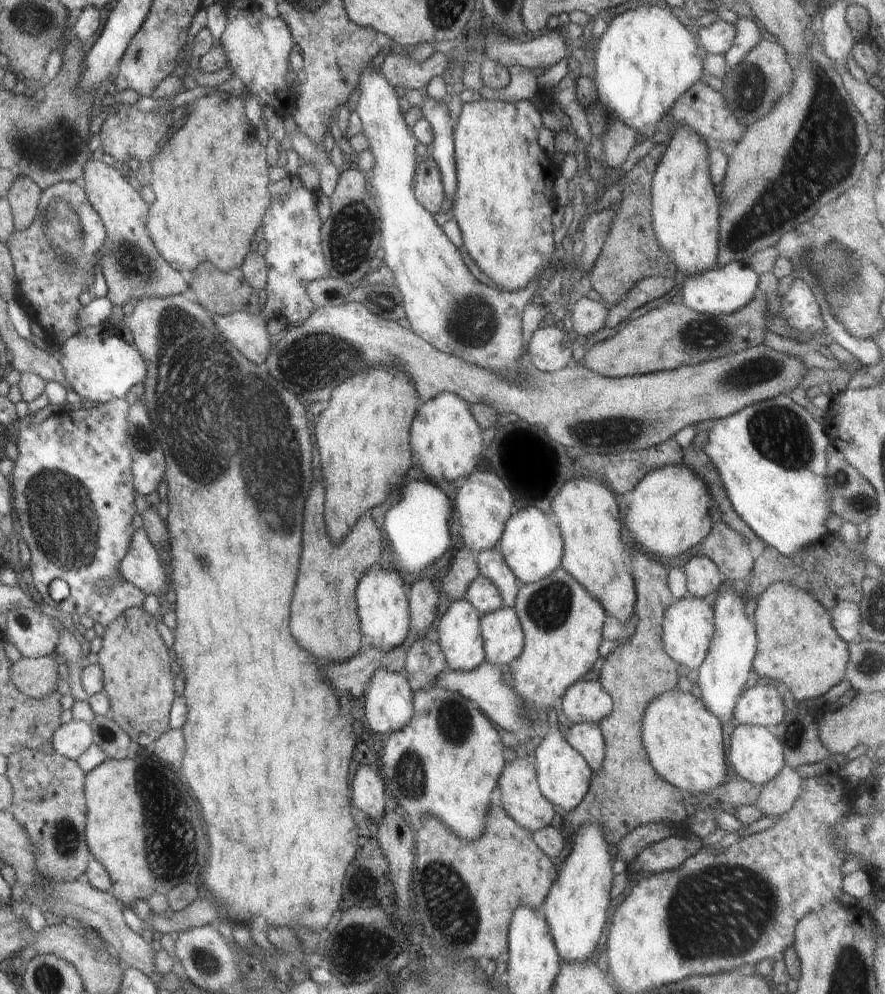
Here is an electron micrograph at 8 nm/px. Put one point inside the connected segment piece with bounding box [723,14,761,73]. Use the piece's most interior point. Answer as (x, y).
(747, 35)

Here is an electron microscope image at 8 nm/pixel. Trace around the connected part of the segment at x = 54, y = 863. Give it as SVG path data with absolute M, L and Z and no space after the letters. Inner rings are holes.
M22 749L8 757L8 770L5 772L13 780L15 797L13 806L9 809L18 824L28 834L36 848L36 866L38 872L52 880L72 882L86 872L90 862L88 840L85 838L85 826L88 820L88 806L85 800L85 773L77 761L62 756L58 752L47 753Z

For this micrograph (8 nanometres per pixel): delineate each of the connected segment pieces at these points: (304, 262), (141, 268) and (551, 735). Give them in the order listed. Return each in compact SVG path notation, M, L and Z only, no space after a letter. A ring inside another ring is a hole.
M289 174L284 180L270 181L271 203L262 220L262 236L266 240L266 253L263 255L267 266L266 301L260 315L268 322L272 318L287 318L290 326L309 320L315 306L306 292L310 282L329 276L321 245L320 230L324 220L318 213L318 194L308 190L298 176Z
M90 159L85 168L85 177L81 184L89 201L97 208L97 213L104 219L106 230L110 236L106 238L106 246L102 246L103 255L98 258L104 282L108 291L106 298L115 307L125 309L128 302L137 303L140 298L164 298L172 295L185 294L190 296L190 281L183 273L174 270L156 250L152 238L146 234L144 222L148 216L148 206L136 194L136 188L124 180L118 170L110 168L110 164Z
M557 706L551 707L546 712L550 720L550 728L546 730L546 736L540 741L535 757L536 776L538 788L542 796L552 804L558 811L565 813L571 811L581 804L586 792L590 787L592 773L588 762L584 760L582 754L575 748L572 748L562 734L560 734L560 725L557 717Z

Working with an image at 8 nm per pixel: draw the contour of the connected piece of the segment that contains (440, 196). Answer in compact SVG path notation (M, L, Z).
M427 155L416 165L413 180L416 200L432 214L440 212L446 193L442 184L441 172L434 159Z

